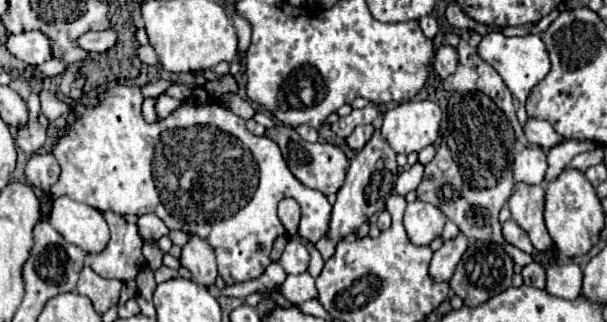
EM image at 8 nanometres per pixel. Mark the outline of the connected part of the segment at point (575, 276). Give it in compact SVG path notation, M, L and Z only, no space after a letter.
M555 264L547 268L545 292L557 298L573 300L581 292L583 272L577 264Z

